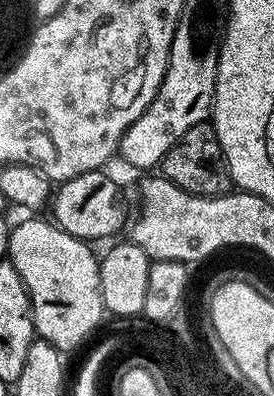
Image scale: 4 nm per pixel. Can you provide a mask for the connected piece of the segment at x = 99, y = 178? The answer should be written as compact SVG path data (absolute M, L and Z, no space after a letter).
M97 170L63 181L55 189L50 200L50 216L66 234L76 236L79 240L93 242L112 236L124 224L124 204L120 201L120 192L116 184L108 180L107 171Z

